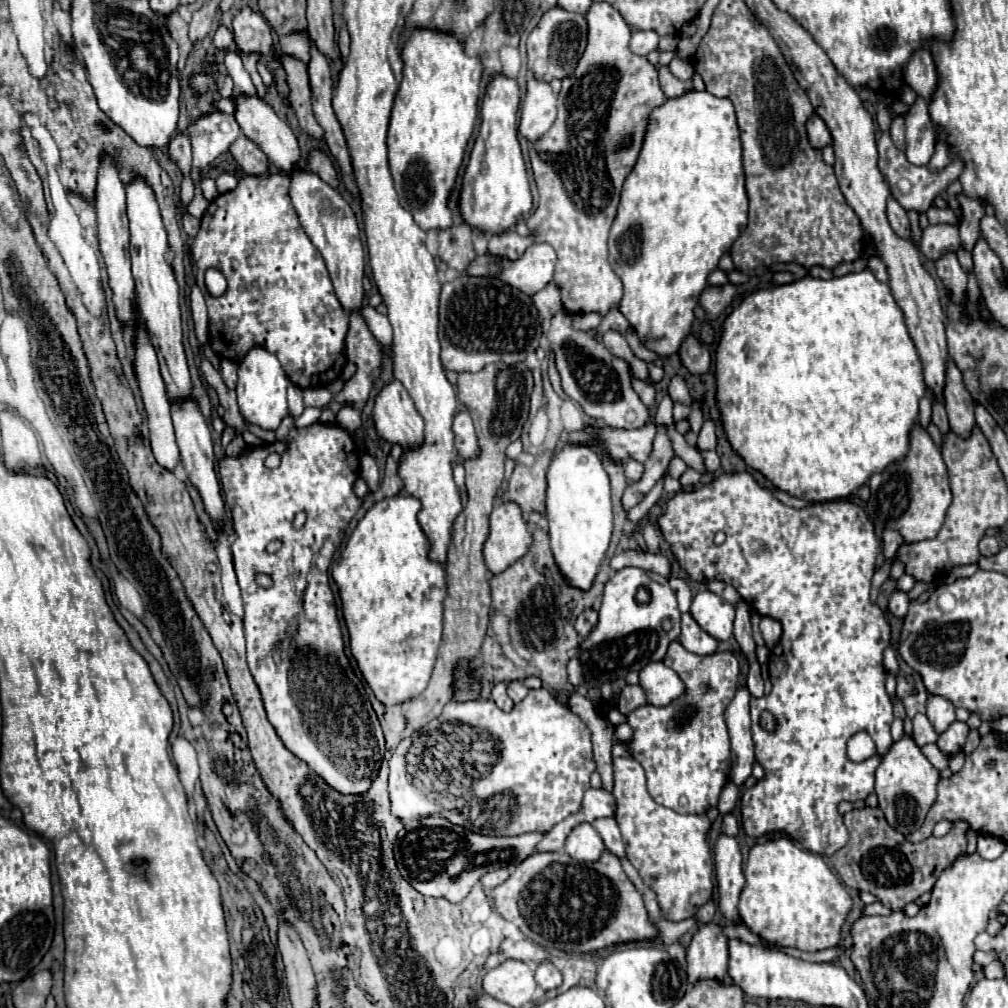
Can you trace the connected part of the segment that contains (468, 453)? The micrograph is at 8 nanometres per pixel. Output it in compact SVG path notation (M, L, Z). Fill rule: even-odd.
M467 411L457 413L453 421L453 431L455 431L455 447L461 459L477 459L481 449L477 441L477 433L473 427L473 421Z

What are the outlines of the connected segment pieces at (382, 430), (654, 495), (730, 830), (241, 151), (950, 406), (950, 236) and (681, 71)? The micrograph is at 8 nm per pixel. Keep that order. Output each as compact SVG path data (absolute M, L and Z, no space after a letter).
M395 379L377 393L375 407L373 407L373 421L375 421L377 433L383 439L397 443L401 447L417 447L423 441L423 419L421 419L421 415L417 415L413 401L409 399L405 387Z
M663 478L659 480L652 490L643 498L643 500L633 507L627 513L627 518L633 522L639 522L642 518L644 518L651 507L660 499L664 490L663 486Z
M727 814L722 818L722 832L729 836L736 836L739 832L738 820L732 814Z
M241 135L231 145L231 155L235 157L235 161L241 165L241 169L247 175L263 175L263 173L267 173L267 167L269 167L267 155L253 141L249 141L245 135Z
M949 361L947 367L947 385L945 385L945 409L949 415L951 431L963 439L967 439L975 427L973 415L973 399L963 385L961 371Z
M941 223L941 225L929 225L927 229L923 229L923 239L921 239L919 249L927 259L937 261L945 253L957 251L959 245L961 245L959 227Z
M673 59L671 63L669 63L669 71L677 77L677 79L681 79L681 81L687 81L687 79L691 79L691 75L693 75L693 65L689 63L689 61L683 61L683 59Z

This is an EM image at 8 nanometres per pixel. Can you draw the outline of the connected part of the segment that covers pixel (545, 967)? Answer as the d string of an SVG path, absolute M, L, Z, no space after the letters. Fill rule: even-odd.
M543 961L543 963L539 963L539 965L535 967L535 981L537 981L545 991L557 989L557 987L563 983L561 971L559 971L551 961Z

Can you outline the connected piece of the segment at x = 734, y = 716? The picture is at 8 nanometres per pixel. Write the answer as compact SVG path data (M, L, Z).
M741 687L729 707L725 709L725 723L731 739L731 781L739 787L751 775L755 763L755 747L751 739L751 717L749 717L749 691Z

